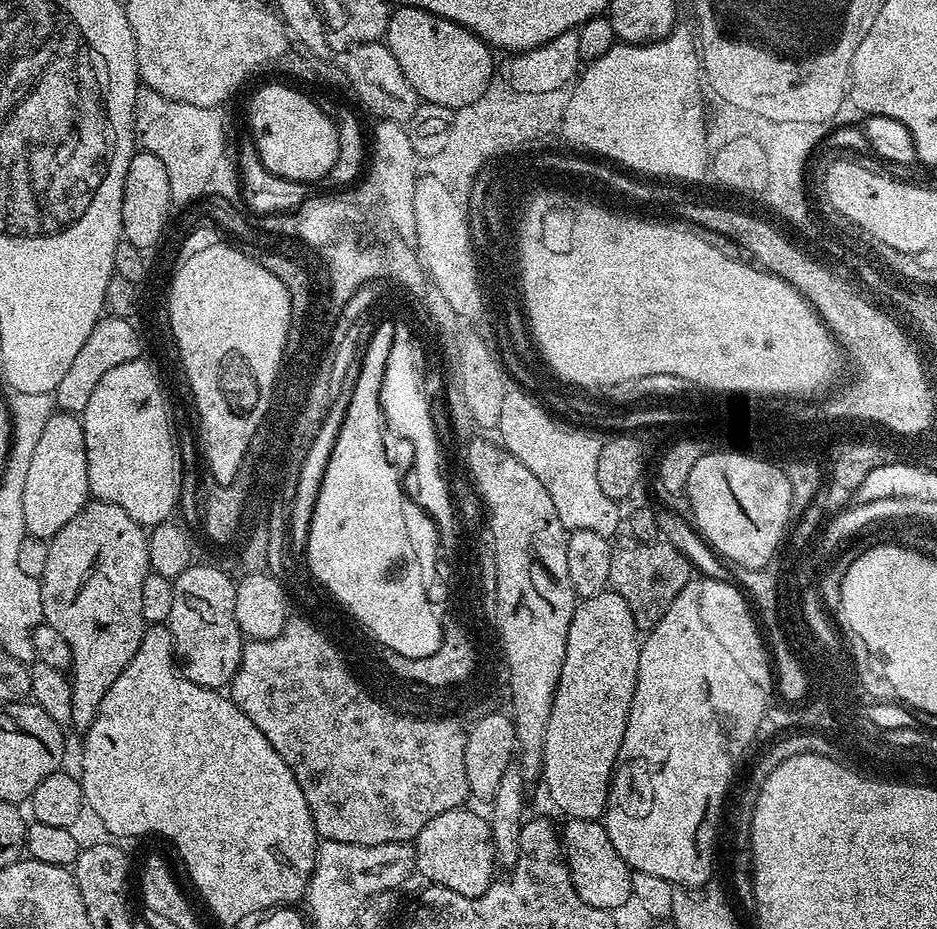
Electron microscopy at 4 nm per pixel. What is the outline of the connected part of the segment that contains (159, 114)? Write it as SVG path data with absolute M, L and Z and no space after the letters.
M143 86L136 89L134 114L136 143L143 151L154 154L154 158L160 159L162 166L166 166L170 174L170 194L175 194L176 200L183 201L187 206L196 202L196 194L204 188L209 175L221 169L221 160L225 153L221 152L220 146L226 142L222 113L220 108L190 106L186 102L174 102L170 98L162 98L162 94Z

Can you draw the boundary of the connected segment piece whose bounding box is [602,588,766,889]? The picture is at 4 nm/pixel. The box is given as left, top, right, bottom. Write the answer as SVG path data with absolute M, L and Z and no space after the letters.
M692 588L680 592L640 645L634 702L630 702L630 718L616 769L612 771L612 783L608 785L608 805L602 817L614 850L622 854L633 872L655 874L681 889L703 888L713 879L712 859L716 856L716 831L720 828L724 795L732 784L740 755L751 746L764 719L760 692L724 656L724 648L704 632Z

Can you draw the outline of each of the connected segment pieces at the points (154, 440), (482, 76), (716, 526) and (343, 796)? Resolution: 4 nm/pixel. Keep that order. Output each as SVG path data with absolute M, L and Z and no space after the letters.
M122 362L98 382L82 414L88 490L95 499L122 506L142 526L160 524L177 511L183 473L173 457L156 376L145 364Z
M397 7L388 17L388 29L384 40L390 54L398 58L406 82L426 104L446 106L453 110L478 102L482 94L491 88L494 63L493 49L483 36L475 36L469 28L458 26L438 14L430 14L421 8Z
M743 450L730 451L714 451L694 462L694 470L690 470L686 489L688 504L692 507L691 519L700 535L712 545L712 551L725 561L733 565L736 563L740 568L752 568L755 564L771 565L772 555L784 536L784 523L793 519L790 482L785 476L785 469L779 463L760 460Z
M288 623L273 640L248 640L242 650L242 658L238 670L234 674L230 685L230 698L240 707L242 714L266 734L266 742L282 754L286 766L294 774L298 786L302 786L302 794L306 794L306 806L310 806L310 814L314 818L316 835L321 841L350 842L351 844L406 844L415 841L416 835L430 822L430 818L438 818L438 814L446 814L446 810L454 810L469 799L470 793L466 782L466 742L460 729L454 724L412 724L412 720L396 720L396 716L388 716L384 708L376 708L352 680L348 680L348 673L340 663L339 656L332 651L323 636L317 635L308 625L303 623Z

